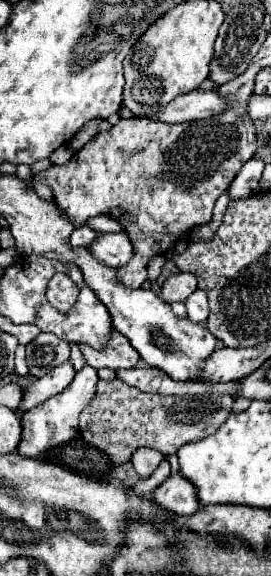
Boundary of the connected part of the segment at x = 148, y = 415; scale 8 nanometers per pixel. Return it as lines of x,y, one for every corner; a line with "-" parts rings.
98,379
94,399
80,413
80,433
86,443
104,451
114,461
114,465
122,465
122,463
130,461
130,455
138,447
152,447
168,457
168,455
176,453
184,443
200,441
204,437
212,435
228,419
228,415
232,413
232,407
234,407
232,395
224,395
224,393
156,395
156,393
142,393
140,389
130,387
130,385
122,383
120,379
114,379
114,381

